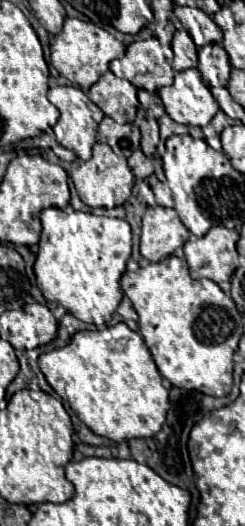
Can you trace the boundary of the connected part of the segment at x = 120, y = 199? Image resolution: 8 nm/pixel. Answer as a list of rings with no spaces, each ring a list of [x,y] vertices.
[[[94,144],[90,160],[86,160],[86,162],[74,160],[72,168],[70,168],[70,178],[74,182],[74,188],[80,196],[80,200],[90,208],[122,206],[130,198],[130,192],[134,186],[134,174],[130,172],[126,160],[116,156],[112,152],[112,148],[104,146],[104,144]]]

